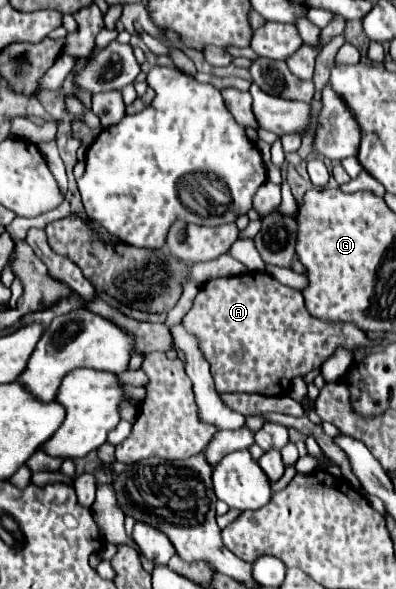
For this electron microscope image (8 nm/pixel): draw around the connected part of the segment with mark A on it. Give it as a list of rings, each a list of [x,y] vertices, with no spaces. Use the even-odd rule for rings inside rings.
[[[246,272],[246,274],[238,274],[238,276],[226,276],[226,278],[214,278],[214,280],[208,280],[202,284],[200,292],[196,294],[194,298],[194,306],[192,310],[184,316],[184,326],[188,332],[196,334],[200,338],[200,348],[202,352],[206,354],[206,360],[210,362],[212,366],[212,376],[214,376],[214,382],[216,382],[216,390],[218,392],[252,392],[252,394],[262,394],[262,396],[282,396],[282,394],[288,394],[290,392],[290,386],[292,386],[292,378],[296,376],[304,376],[308,374],[312,368],[318,368],[326,362],[326,358],[330,358],[334,354],[334,350],[338,346],[344,346],[348,350],[356,350],[356,348],[366,348],[366,346],[372,346],[372,342],[368,342],[366,334],[362,330],[358,330],[358,326],[354,326],[352,322],[326,322],[326,320],[318,320],[314,318],[306,306],[304,306],[304,296],[284,284],[280,284],[276,278],[272,278],[270,274],[266,272]]]

